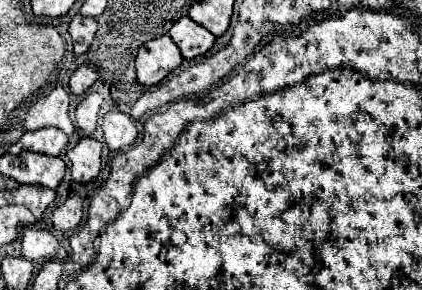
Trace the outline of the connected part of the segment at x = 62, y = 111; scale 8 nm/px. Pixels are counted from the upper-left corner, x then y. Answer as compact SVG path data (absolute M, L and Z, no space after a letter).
M55 87L47 97L41 97L35 105L31 105L25 117L25 127L27 131L37 131L43 127L57 127L63 133L71 135L75 127L67 115L67 109L69 109L67 91L63 87Z

